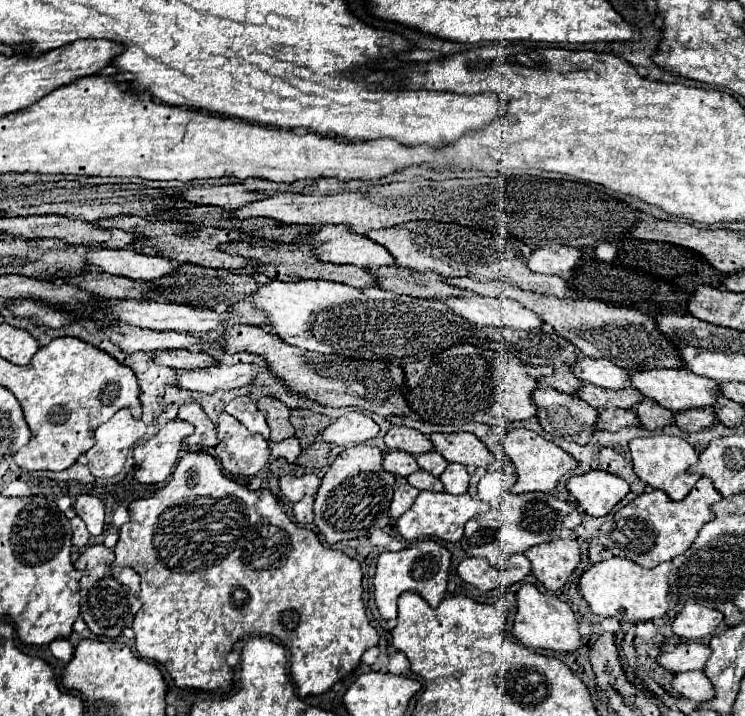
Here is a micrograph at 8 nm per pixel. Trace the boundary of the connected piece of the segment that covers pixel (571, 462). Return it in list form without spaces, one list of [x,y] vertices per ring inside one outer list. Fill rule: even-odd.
[[[514,428],[502,436],[502,444],[506,448],[506,454],[512,458],[518,474],[518,482],[514,484],[512,492],[522,494],[522,492],[552,492],[558,484],[558,480],[578,468],[578,462],[564,452],[560,446],[544,440],[536,432],[530,432],[526,428]]]

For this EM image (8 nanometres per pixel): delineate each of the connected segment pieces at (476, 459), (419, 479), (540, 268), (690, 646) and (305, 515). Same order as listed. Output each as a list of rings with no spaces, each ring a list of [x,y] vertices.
[[[456,432],[456,434],[430,434],[430,440],[434,444],[434,450],[440,452],[448,462],[480,468],[494,464],[494,454],[486,448],[484,442],[480,442],[470,432]]]
[[[424,470],[414,472],[414,474],[408,476],[406,480],[408,480],[414,488],[418,488],[418,490],[430,490],[430,492],[442,492],[442,490],[444,490],[444,484],[440,482],[440,478],[432,476],[432,474],[424,472]]]
[[[542,246],[536,248],[528,258],[526,266],[532,272],[540,274],[554,274],[562,278],[570,278],[570,272],[576,268],[576,262],[580,260],[580,250],[570,246]]]
[[[682,642],[672,652],[662,652],[658,664],[670,672],[704,670],[712,650],[706,642]]]
[[[304,496],[300,502],[294,504],[294,516],[296,516],[298,524],[306,526],[306,524],[310,524],[314,520],[312,506],[314,506],[314,496]]]

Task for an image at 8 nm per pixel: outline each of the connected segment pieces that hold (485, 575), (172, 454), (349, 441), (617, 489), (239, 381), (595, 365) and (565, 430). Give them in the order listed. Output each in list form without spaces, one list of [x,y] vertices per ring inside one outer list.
[[[514,554],[504,566],[490,566],[484,558],[468,558],[460,562],[458,574],[464,582],[476,586],[482,592],[506,588],[522,582],[530,574],[530,562],[524,554]]]
[[[172,420],[154,438],[134,448],[134,478],[142,484],[160,484],[170,474],[182,450],[182,440],[192,434],[188,422]]]
[[[348,412],[344,414],[342,418],[334,420],[324,432],[322,432],[322,438],[326,442],[332,442],[336,446],[358,446],[358,444],[364,444],[366,440],[378,436],[378,424],[364,416],[362,412]]]
[[[592,470],[582,476],[572,476],[566,482],[566,486],[568,492],[586,510],[586,514],[600,518],[606,516],[630,492],[626,480],[602,470]]]
[[[236,364],[236,366],[208,366],[202,370],[182,370],[176,372],[172,384],[184,390],[206,392],[212,394],[214,390],[232,390],[242,388],[254,380],[258,370],[252,364]]]
[[[580,354],[576,364],[572,364],[572,374],[582,382],[602,388],[618,390],[620,386],[630,386],[630,372],[604,358],[588,358]]]
[[[536,388],[532,394],[536,418],[546,434],[554,438],[586,444],[596,430],[598,412],[578,396],[558,392],[554,388]]]

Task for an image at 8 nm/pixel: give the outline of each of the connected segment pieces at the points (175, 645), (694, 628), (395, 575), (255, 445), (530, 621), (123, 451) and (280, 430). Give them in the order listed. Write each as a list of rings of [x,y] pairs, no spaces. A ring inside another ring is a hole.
[[[190,452],[186,454],[172,478],[168,480],[168,484],[156,492],[152,498],[148,500],[136,500],[128,506],[130,510],[130,522],[124,524],[120,528],[120,540],[114,548],[116,554],[116,562],[118,566],[128,566],[132,570],[136,570],[142,578],[142,590],[140,590],[140,598],[142,598],[142,608],[134,618],[134,632],[136,632],[136,650],[142,658],[150,658],[156,660],[158,664],[162,664],[168,674],[172,676],[174,684],[182,689],[194,689],[201,692],[227,692],[233,688],[234,672],[232,666],[228,666],[226,662],[226,654],[234,648],[234,644],[246,636],[276,636],[288,650],[290,650],[290,668],[292,668],[292,678],[298,686],[298,690],[302,692],[302,696],[318,696],[324,694],[326,690],[330,690],[336,682],[340,682],[344,676],[352,674],[354,668],[360,664],[362,654],[372,648],[378,646],[378,632],[370,626],[368,618],[366,618],[366,610],[362,604],[362,570],[360,564],[352,558],[348,558],[344,552],[340,550],[332,550],[332,548],[324,548],[318,540],[318,536],[310,530],[310,528],[302,528],[298,524],[294,524],[286,512],[280,508],[278,500],[272,496],[270,490],[254,490],[250,492],[244,484],[238,484],[236,480],[224,476],[220,472],[220,466],[216,464],[216,460],[210,454],[204,452]],[[236,590],[242,590],[244,594],[238,598],[234,596]]]
[[[686,604],[672,622],[672,630],[682,640],[702,640],[716,632],[724,614],[700,604]]]
[[[420,540],[400,552],[382,552],[374,576],[374,598],[380,616],[384,620],[396,618],[396,600],[402,592],[416,592],[432,608],[436,608],[446,594],[448,568],[450,568],[450,552],[434,540]]]
[[[222,412],[218,422],[218,446],[214,448],[222,468],[232,476],[254,476],[270,460],[268,442],[260,434],[246,430],[230,414]]]
[[[524,584],[518,594],[518,612],[514,620],[512,634],[528,648],[544,648],[556,652],[574,652],[582,646],[582,636],[578,632],[576,614],[572,612],[570,604],[562,602],[558,596],[550,592],[540,592],[534,584]]]
[[[118,410],[108,422],[96,428],[96,444],[86,452],[88,468],[98,478],[116,476],[126,462],[128,450],[144,436],[146,424],[132,418],[130,410]]]
[[[264,396],[256,402],[256,408],[266,416],[272,442],[280,442],[294,436],[294,428],[290,424],[290,410],[280,400]]]

